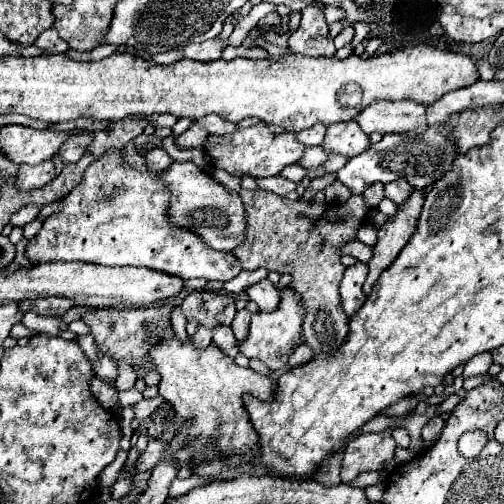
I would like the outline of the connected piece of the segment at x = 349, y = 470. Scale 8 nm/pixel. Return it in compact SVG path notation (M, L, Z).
M392 429L382 433L364 433L352 439L344 449L342 483L354 481L364 471L382 471L384 463L394 459L396 443L390 435Z

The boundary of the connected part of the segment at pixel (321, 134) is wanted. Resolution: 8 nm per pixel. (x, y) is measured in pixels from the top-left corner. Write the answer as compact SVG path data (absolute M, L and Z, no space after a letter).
M316 123L316 125L312 125L312 127L298 133L298 139L304 145L322 145L324 137L326 137L326 125L324 123Z

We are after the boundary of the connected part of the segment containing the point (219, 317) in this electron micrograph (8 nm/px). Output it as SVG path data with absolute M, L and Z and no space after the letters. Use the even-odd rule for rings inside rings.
M192 291L184 303L182 313L186 319L196 319L200 325L230 325L236 315L236 305L230 295L216 291Z

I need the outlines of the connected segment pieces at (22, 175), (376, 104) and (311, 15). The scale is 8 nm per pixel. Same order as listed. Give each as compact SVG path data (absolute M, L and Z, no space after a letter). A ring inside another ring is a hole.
M44 161L40 165L20 165L18 177L16 177L16 189L18 191L34 191L44 185L48 185L56 177L54 163Z
M402 99L402 101L372 101L356 117L364 133L384 131L384 133L408 133L424 131L426 125L426 105Z
M314 1L302 11L302 23L288 41L292 53L310 57L332 57L336 53L336 47L328 35L322 7L324 5L320 1Z

